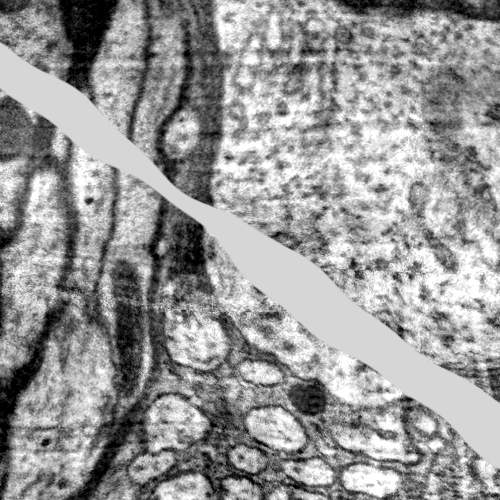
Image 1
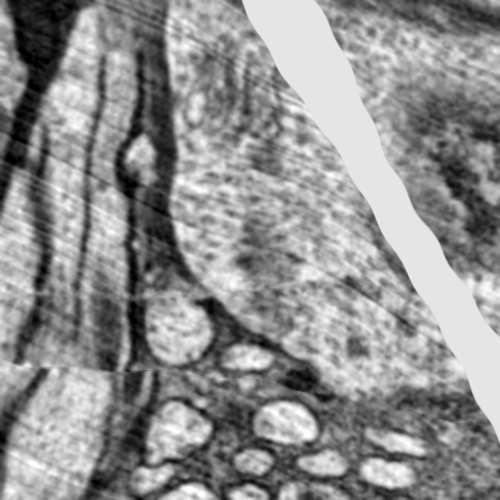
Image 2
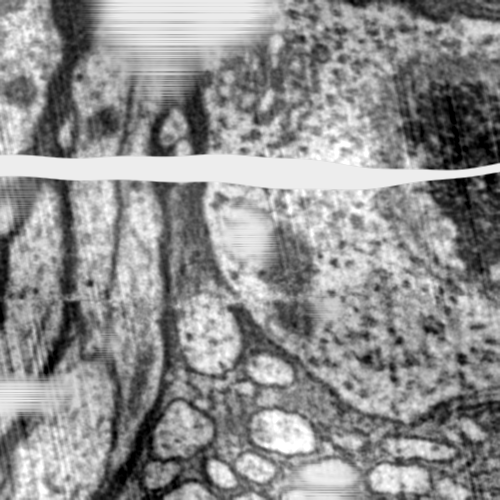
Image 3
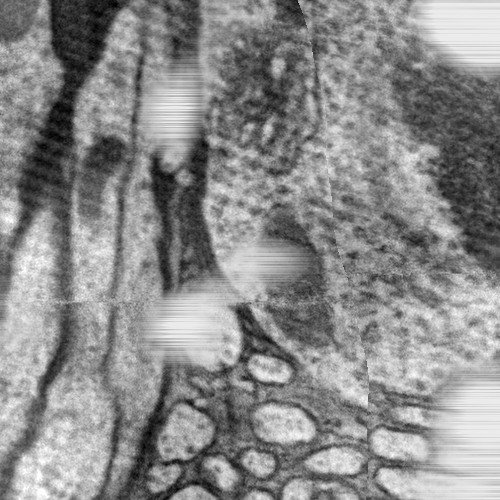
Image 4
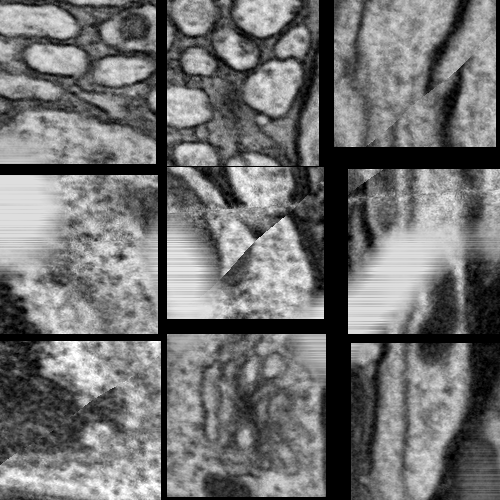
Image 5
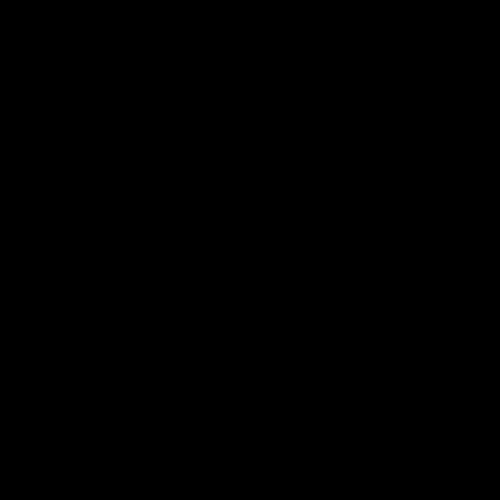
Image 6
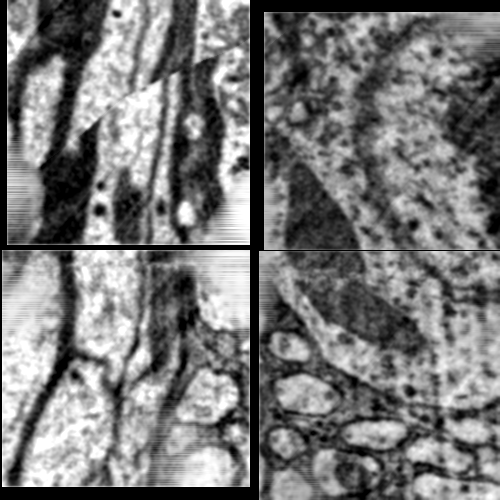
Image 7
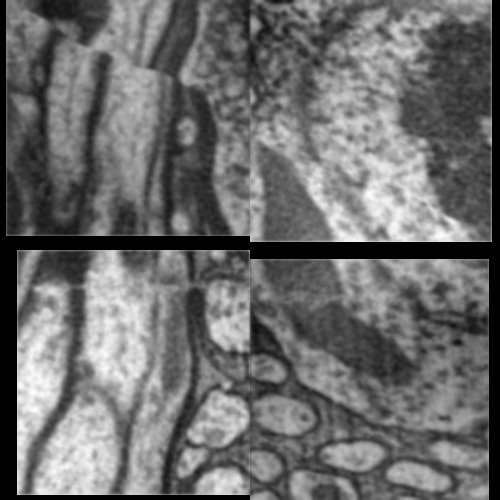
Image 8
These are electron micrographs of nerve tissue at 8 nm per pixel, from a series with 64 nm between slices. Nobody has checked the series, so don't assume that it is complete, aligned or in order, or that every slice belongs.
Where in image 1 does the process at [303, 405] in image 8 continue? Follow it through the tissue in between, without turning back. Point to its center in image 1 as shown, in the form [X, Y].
[277, 429]

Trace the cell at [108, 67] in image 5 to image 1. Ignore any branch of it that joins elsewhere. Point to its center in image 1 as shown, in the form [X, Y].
[315, 472]

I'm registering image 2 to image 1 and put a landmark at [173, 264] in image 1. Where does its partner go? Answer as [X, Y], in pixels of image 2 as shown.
[150, 259]

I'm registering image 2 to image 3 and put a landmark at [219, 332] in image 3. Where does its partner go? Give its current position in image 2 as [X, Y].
[187, 324]

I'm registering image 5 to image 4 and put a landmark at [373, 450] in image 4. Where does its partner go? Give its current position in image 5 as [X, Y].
[85, 54]

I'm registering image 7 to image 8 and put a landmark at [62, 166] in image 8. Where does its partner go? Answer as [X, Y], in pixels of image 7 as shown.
[68, 161]

